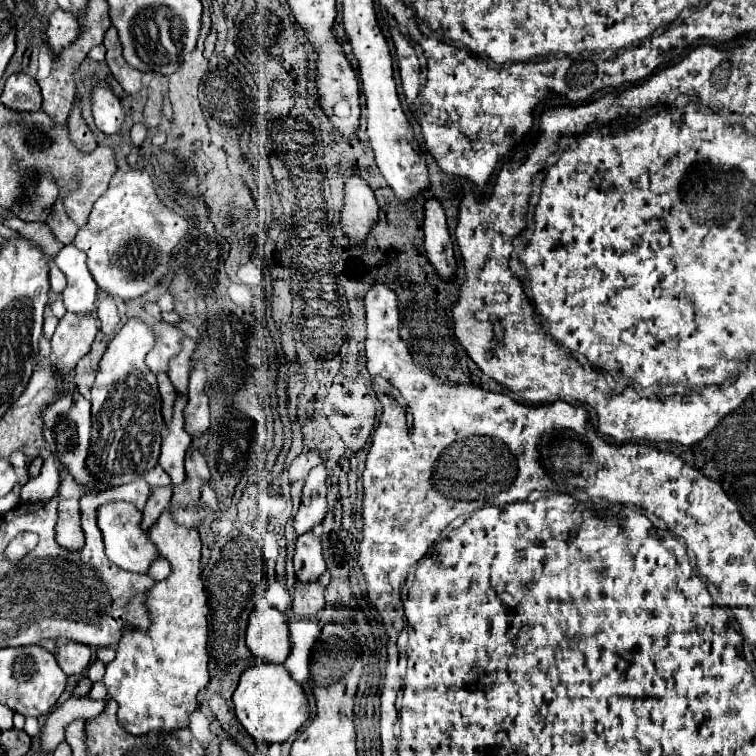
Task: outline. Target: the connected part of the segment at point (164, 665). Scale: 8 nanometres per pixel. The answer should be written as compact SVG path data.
M161 515L157 519L157 523L151 527L151 537L153 537L153 543L157 543L161 555L171 563L171 569L173 573L165 579L165 581L159 581L155 583L153 591L149 591L149 597L147 597L147 607L151 611L151 629L149 631L127 631L121 639L121 643L117 645L117 657L107 665L107 673L105 673L105 685L107 685L107 695L109 699L117 701L119 703L119 713L117 713L117 719L121 723L121 727L131 733L131 735L147 735L149 731L175 731L177 727L187 727L189 725L189 713L197 707L197 693L207 685L209 681L209 671L207 671L207 595L205 595L205 589L203 589L203 583L201 583L201 567L199 567L199 557L201 557L201 541L199 541L199 533L197 531L185 531L185 527L177 527L177 523L169 523L169 515Z

